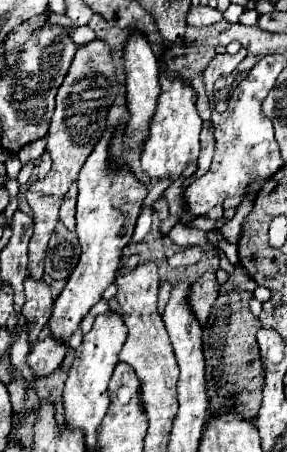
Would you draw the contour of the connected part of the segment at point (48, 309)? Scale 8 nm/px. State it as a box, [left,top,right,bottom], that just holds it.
[23,280,53,344]

